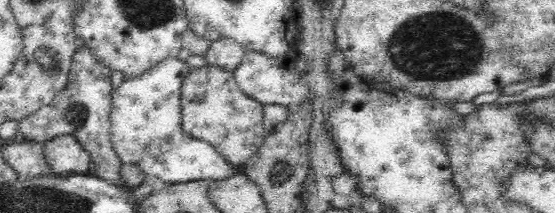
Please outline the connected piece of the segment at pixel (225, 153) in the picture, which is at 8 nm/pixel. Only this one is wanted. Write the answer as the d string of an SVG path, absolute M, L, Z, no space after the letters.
M208 63L192 69L181 82L181 129L193 138L203 139L215 147L228 163L243 166L263 144L263 105L245 94L237 86L234 74Z

